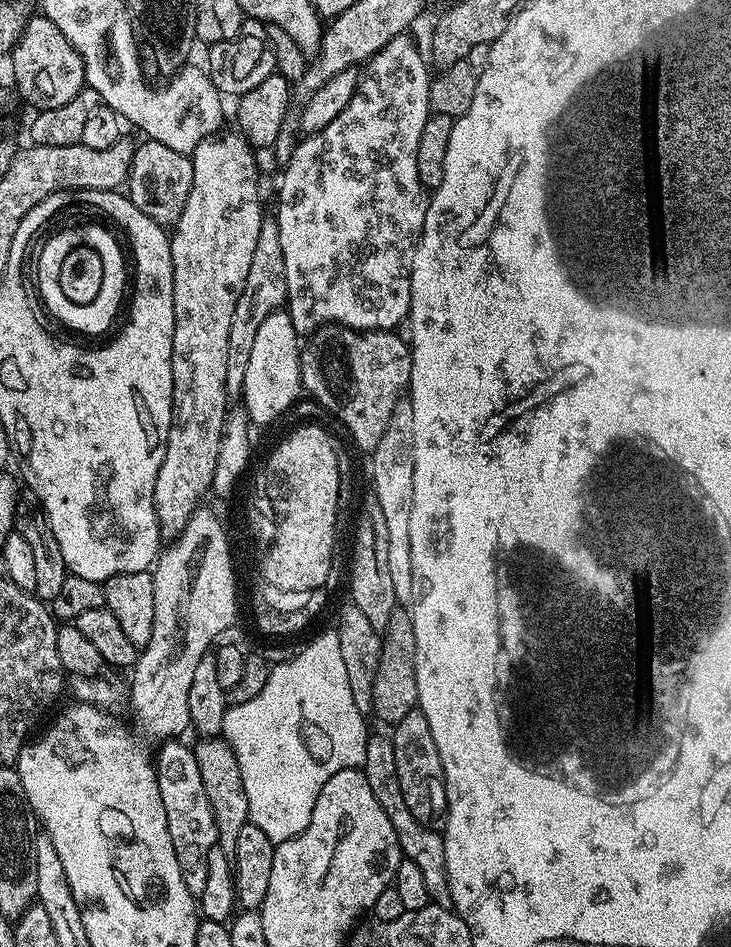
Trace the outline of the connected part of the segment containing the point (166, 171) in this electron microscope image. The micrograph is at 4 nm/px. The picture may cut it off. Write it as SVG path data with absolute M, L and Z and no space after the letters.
M145 139L143 143L136 144L126 181L126 195L138 210L142 210L142 214L154 218L154 222L175 226L182 210L186 210L186 198L190 198L190 186L194 182L192 161L185 153L162 146L162 142Z

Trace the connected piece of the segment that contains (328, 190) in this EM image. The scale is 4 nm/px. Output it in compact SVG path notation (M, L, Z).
M405 34L398 38L390 38L380 52L375 52L367 61L360 77L360 85L350 98L350 104L326 130L305 135L292 149L292 157L283 165L284 177L280 180L280 197L276 200L274 219L278 226L278 242L282 244L282 266L286 268L286 290L288 298L286 311L294 322L297 333L311 334L326 324L338 324L341 328L352 328L356 332L387 332L396 330L408 319L408 309L412 307L410 282L414 254L418 250L420 235L426 222L426 210L430 199L424 184L418 178L418 138L422 138L422 126L426 126L430 109L428 106L429 61L420 53L420 48Z

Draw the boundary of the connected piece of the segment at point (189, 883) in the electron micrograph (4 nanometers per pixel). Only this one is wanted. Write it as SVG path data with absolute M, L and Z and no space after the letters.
M172 738L160 748L160 753L154 756L158 794L162 794L162 806L166 806L166 826L170 830L170 842L174 842L174 854L178 854L178 870L182 870L182 882L186 882L186 890L197 898L206 886L206 858L212 848L217 847L216 823L210 810L210 798L206 798L206 789L202 787L202 774L198 774L198 762L194 758L189 745L180 744L179 739Z

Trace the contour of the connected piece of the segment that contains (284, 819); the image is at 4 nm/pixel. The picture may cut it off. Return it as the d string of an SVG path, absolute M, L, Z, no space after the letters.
M335 630L314 637L297 656L281 664L273 663L265 688L255 698L250 698L250 702L231 705L224 715L222 736L238 760L251 824L258 826L258 830L274 842L302 834L310 822L310 814L322 786L326 786L338 770L363 765L370 735L364 720L367 720L365 713L354 706L354 694L350 694L346 665L342 663L342 646Z

